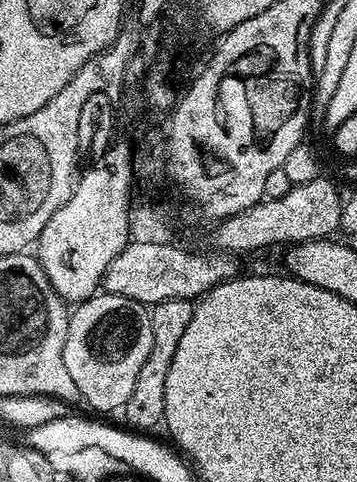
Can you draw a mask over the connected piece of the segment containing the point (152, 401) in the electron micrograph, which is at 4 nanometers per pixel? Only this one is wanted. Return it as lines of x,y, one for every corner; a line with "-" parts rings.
166,299
162,303
151,306
150,327
154,331
154,343
150,343
150,355
146,355
146,363
142,363
142,371
138,371
138,380
134,382
134,391
130,391
130,399
126,399
122,416
129,421
136,431
152,431
164,419
166,407
166,375
170,375
170,363
174,363
174,351
178,351
178,342
192,318
194,305
182,299

